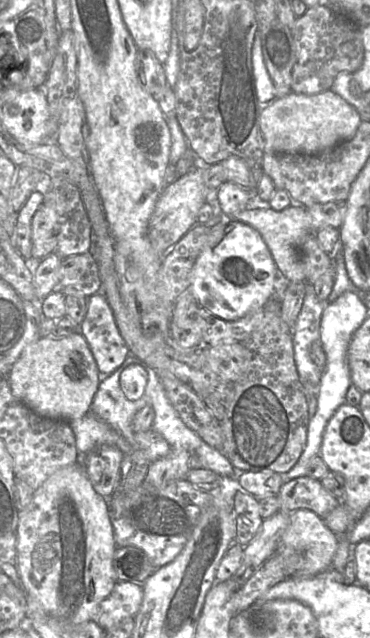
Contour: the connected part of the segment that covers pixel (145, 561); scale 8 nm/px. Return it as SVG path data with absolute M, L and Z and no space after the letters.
M116 547L112 566L117 581L128 581L142 585L155 571L146 554L138 547Z

